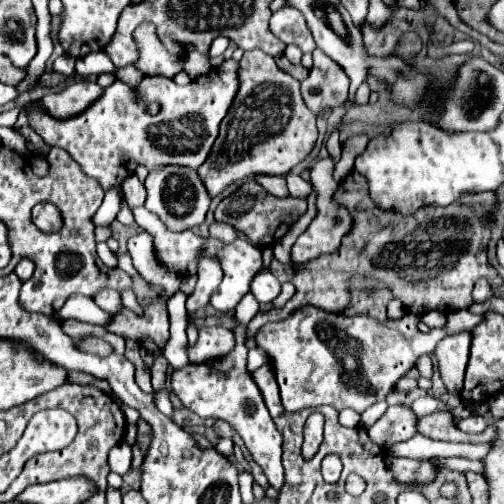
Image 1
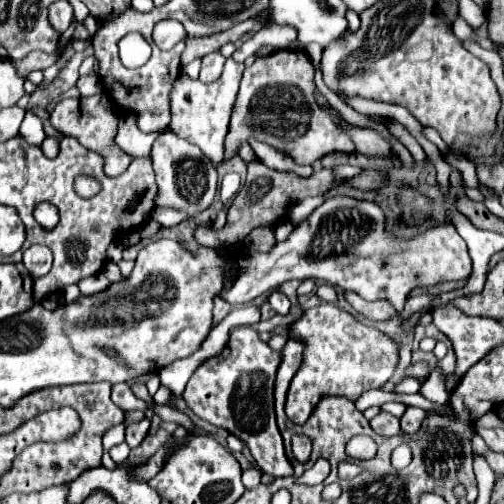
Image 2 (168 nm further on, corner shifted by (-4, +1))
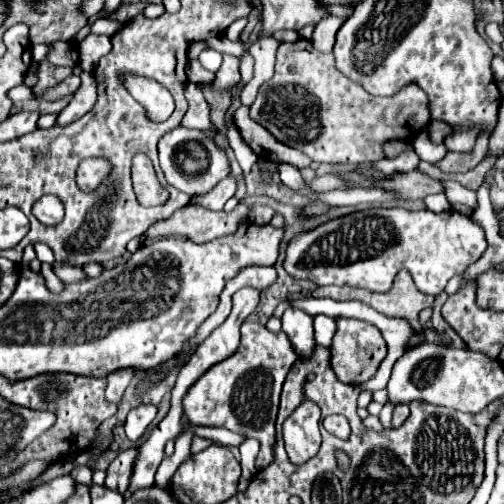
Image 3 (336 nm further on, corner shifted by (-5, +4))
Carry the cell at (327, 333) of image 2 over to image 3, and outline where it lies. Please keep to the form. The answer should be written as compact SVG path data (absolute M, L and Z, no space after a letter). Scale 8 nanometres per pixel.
M338 318L336 322L338 322L338 332L330 346L332 370L344 384L362 384L374 376L374 372L378 370L378 364L384 360L386 342L384 342L380 330L376 326L372 326L370 322L362 322L362 320L354 320L354 318Z

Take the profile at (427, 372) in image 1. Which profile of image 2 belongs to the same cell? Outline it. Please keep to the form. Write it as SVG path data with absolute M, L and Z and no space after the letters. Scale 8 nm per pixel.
M407 407L407 411L401 417L401 431L403 433L417 433L423 427L423 421L427 419L427 411L419 407Z

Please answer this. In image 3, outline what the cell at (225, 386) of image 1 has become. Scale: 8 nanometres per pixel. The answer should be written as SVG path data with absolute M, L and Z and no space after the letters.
M246 320L242 324L242 344L238 352L220 364L214 364L184 396L184 410L192 426L212 426L238 432L260 442L258 470L264 470L272 462L274 422L280 402L282 384L290 372L296 356L288 348L284 332L270 332L260 322Z

